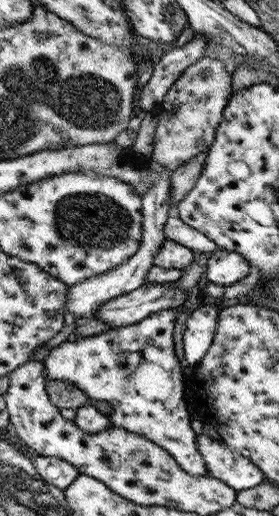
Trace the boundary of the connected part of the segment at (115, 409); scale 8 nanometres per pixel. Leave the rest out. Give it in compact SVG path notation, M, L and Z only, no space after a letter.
M175 310L159 311L127 326L79 338L75 343L59 343L48 350L43 372L49 380L65 381L80 389L89 399L105 401L111 413L104 415L84 404L76 409L72 422L85 434L120 428L137 434L165 450L176 464L192 476L207 476L197 451L196 435L191 430L191 415L186 410L181 367L173 350Z

